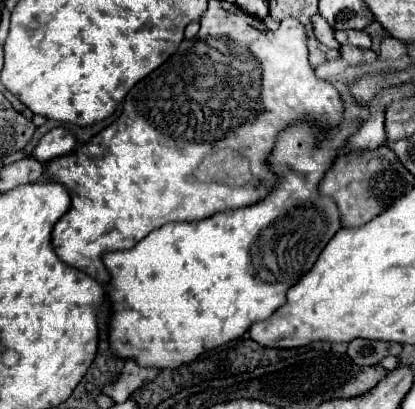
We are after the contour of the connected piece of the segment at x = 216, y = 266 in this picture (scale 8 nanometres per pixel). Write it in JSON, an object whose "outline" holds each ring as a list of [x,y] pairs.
{"outline":[[[298,119],[278,133],[276,145],[268,157],[268,167],[278,175],[272,193],[248,207],[216,213],[200,221],[168,223],[154,229],[128,251],[104,253],[108,267],[110,299],[110,353],[120,359],[132,359],[142,367],[176,369],[192,363],[204,351],[216,349],[242,337],[254,321],[268,319],[286,303],[286,291],[306,275],[316,263],[326,243],[342,229],[342,215],[332,197],[318,191],[324,173],[332,167],[338,149],[362,125],[364,119],[340,123],[332,133],[322,135],[310,119]]]}

